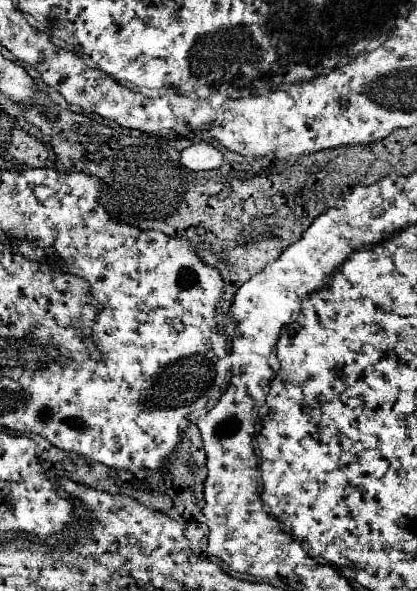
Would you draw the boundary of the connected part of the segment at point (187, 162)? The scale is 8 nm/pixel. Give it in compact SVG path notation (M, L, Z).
M198 142L180 154L180 162L188 170L214 170L222 164L222 152L208 142Z

